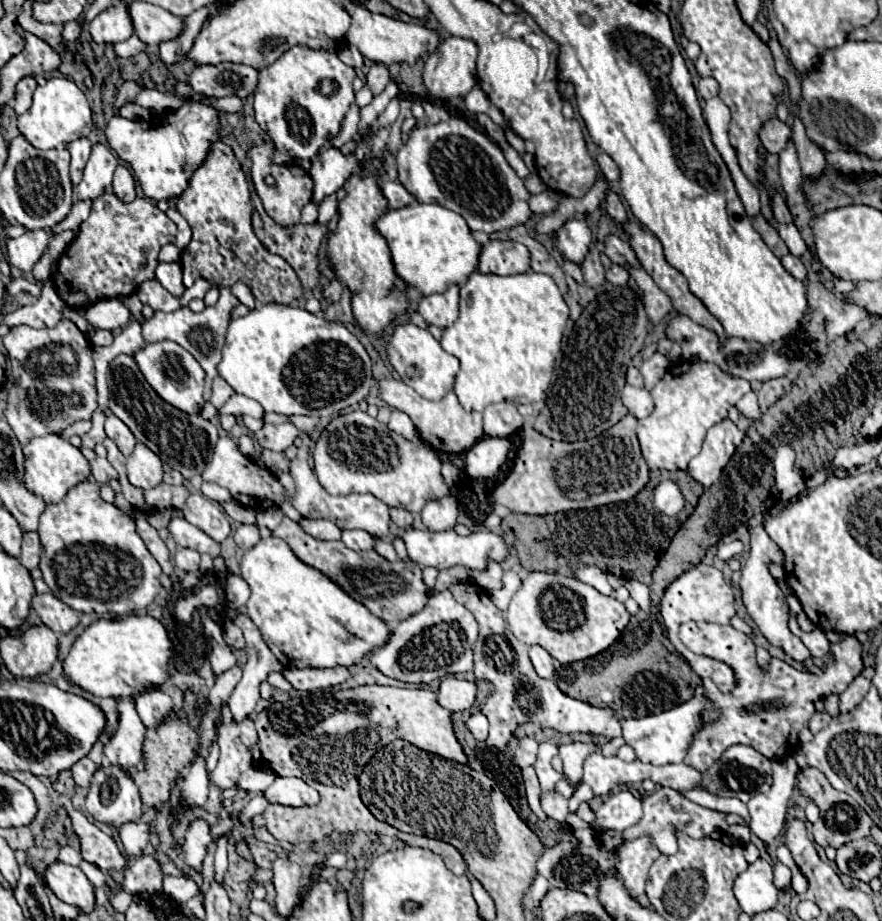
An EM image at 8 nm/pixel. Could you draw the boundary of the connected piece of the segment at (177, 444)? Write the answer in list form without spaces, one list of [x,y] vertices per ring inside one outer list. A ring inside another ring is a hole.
[[[117,355],[109,365],[109,409],[113,415],[117,415],[129,429],[135,433],[135,437],[147,445],[153,453],[161,457],[161,461],[177,469],[185,479],[191,479],[193,475],[199,475],[207,467],[207,459],[213,453],[213,447],[219,439],[217,427],[203,419],[201,415],[189,415],[173,405],[165,403],[153,387],[145,381],[143,373],[139,371],[135,359],[131,355]]]

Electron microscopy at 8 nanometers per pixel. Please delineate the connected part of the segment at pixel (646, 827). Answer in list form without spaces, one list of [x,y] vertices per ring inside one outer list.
[[[657,787],[653,793],[643,795],[643,817],[637,825],[623,831],[623,839],[633,841],[637,837],[649,837],[649,839],[653,839],[653,843],[657,845],[657,849],[663,855],[673,855],[673,853],[677,853],[677,837],[675,837],[677,831],[681,831],[693,839],[707,837],[715,831],[725,833],[729,829],[729,823],[725,817],[727,817],[727,813],[701,807],[701,805],[689,801],[687,797],[683,797],[681,793],[677,793],[675,789]]]

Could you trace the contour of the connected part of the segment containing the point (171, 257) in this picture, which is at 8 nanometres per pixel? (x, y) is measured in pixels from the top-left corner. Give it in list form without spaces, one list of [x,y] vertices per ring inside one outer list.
[[[167,245],[167,247],[163,247],[161,253],[159,253],[159,261],[161,261],[161,263],[177,263],[179,257],[181,257],[181,251],[179,251],[175,245]]]

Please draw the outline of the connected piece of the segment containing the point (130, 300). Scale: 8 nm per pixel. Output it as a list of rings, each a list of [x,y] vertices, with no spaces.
[[[135,294],[130,295],[130,297],[126,297],[123,304],[127,307],[127,309],[129,309],[140,324],[144,322],[145,318],[141,314],[143,304]]]

